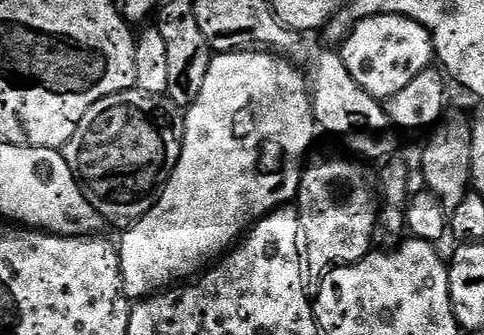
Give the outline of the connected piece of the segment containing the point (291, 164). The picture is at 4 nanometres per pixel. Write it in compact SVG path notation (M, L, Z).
M256 48L220 52L213 57L198 100L184 114L184 143L170 180L156 206L142 220L125 229L124 239L118 242L124 293L129 299L150 298L175 287L181 280L199 275L213 259L235 247L245 231L273 210L287 207L291 203L288 201L299 195L300 161L311 148L318 127L312 114L312 96L305 71L295 68L300 69L287 57Z

